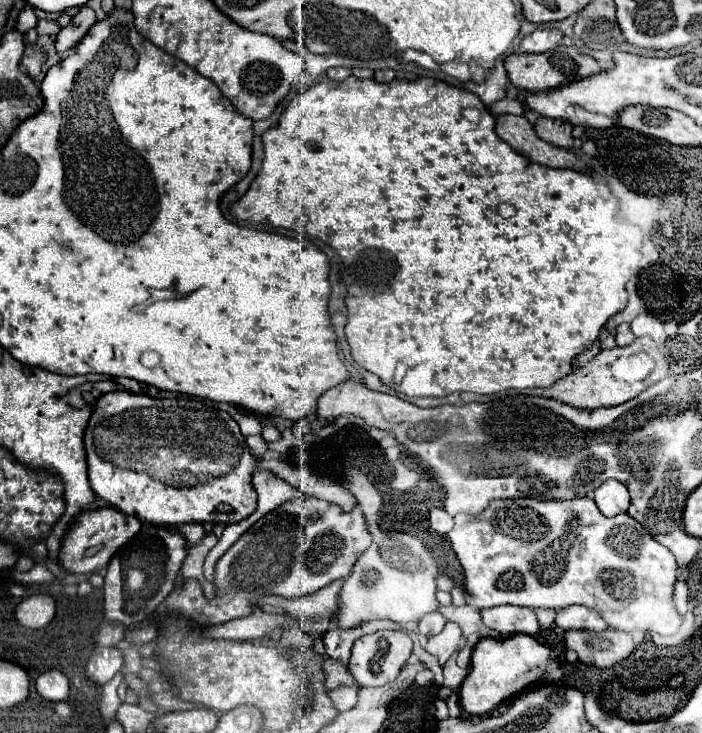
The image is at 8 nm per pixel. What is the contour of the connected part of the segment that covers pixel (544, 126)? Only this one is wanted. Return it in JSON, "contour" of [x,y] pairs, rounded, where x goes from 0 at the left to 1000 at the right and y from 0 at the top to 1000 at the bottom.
{"contour":[[[766,160],[761,179],[769,190],[792,198],[792,201],[815,201],[818,187],[815,187],[815,171],[809,165],[798,162],[781,162],[781,160]]]}

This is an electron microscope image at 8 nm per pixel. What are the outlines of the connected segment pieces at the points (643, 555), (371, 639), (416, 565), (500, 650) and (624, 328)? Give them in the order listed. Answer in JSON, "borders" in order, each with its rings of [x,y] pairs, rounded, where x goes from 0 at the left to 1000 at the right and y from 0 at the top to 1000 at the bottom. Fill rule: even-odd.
{"borders":[[[[821,678],[821,681],[786,681],[786,683],[775,683],[775,681],[709,681],[701,683],[684,703],[664,703],[664,700],[652,700],[647,705],[650,716],[647,722],[638,727],[638,735],[644,741],[644,749],[652,760],[652,765],[661,774],[661,787],[664,787],[664,798],[661,798],[661,812],[664,812],[664,823],[678,828],[678,831],[692,831],[692,828],[707,828],[707,825],[746,825],[746,828],[775,828],[775,831],[789,831],[798,834],[809,825],[832,825],[838,831],[849,831],[858,844],[872,855],[872,858],[886,858],[886,861],[917,861],[926,864],[929,869],[949,869],[963,864],[963,853],[969,850],[969,839],[957,823],[957,809],[960,809],[960,795],[963,795],[963,763],[960,757],[940,744],[906,708],[900,708],[895,700],[877,703],[877,705],[860,705],[855,700],[855,694],[849,692],[846,681],[840,678]]],[[[538,861],[530,866],[519,866],[504,877],[496,910],[510,935],[521,935],[521,937],[550,935],[567,924],[584,891],[587,891],[587,872],[581,866],[567,864],[567,861]]],[[[507,637],[493,643],[493,653],[487,659],[496,670],[504,673],[510,689],[524,714],[524,724],[530,730],[530,744],[513,757],[504,768],[501,782],[493,787],[476,842],[484,858],[510,855],[521,847],[561,847],[561,850],[584,850],[598,847],[607,836],[624,834],[627,823],[621,817],[621,790],[627,784],[627,774],[607,744],[593,733],[570,733],[564,727],[564,738],[547,738],[547,730],[536,714],[536,703],[541,694],[541,675],[524,648]]],[[[729,866],[724,872],[701,872],[689,869],[678,880],[672,891],[672,907],[670,918],[658,929],[652,940],[655,962],[670,975],[695,975],[701,967],[707,967],[712,959],[741,948],[744,943],[783,932],[783,905],[792,905],[792,896],[781,880],[772,880],[758,866]]],[[[895,441],[880,443],[880,449],[877,449],[877,471],[892,473],[892,471],[897,471],[903,462],[906,462],[906,460],[903,460],[903,454],[897,452],[897,443],[895,443]]]]}

